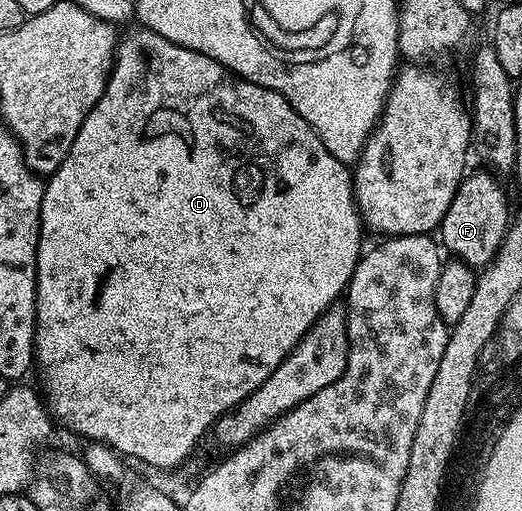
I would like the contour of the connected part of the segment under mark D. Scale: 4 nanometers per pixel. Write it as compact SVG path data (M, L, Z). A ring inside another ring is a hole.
M134 26L130 32L122 31L117 42L117 54L113 57L113 71L109 73L109 81L91 114L83 118L79 130L75 134L75 142L71 142L71 150L67 150L67 158L55 170L53 175L45 180L45 193L43 194L43 206L41 207L41 233L37 243L37 329L33 331L33 351L35 353L35 364L41 367L41 384L43 389L43 399L51 413L52 419L58 425L66 424L73 432L78 432L81 436L86 436L86 441L94 444L106 444L108 448L113 448L120 452L122 456L130 461L142 460L145 464L150 464L153 468L177 468L193 452L193 447L200 442L204 436L216 424L220 416L225 415L231 409L236 408L242 400L246 400L254 390L263 386L267 378L295 350L295 346L311 330L311 326L322 316L332 304L338 303L342 299L343 293L348 289L349 280L353 276L353 271L358 260L363 255L361 248L361 232L363 233L363 221L361 213L357 210L357 199L353 197L353 173L350 165L339 162L319 142L319 134L299 118L297 111L275 90L267 86L259 86L255 82L247 82L242 76L237 76L229 68L219 63L215 58L207 54L199 54L195 50L187 50L175 46L175 42L167 42L159 34L155 34L149 28Z

